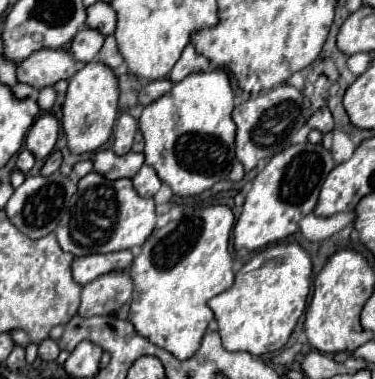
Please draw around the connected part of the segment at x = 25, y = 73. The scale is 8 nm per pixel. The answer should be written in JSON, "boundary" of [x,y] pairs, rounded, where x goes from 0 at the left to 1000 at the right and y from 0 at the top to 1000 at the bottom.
{"boundary":[[[107,129],[43,172],[48,214],[96,235],[144,224],[160,208],[181,214],[203,187],[203,156],[171,129]]]}

